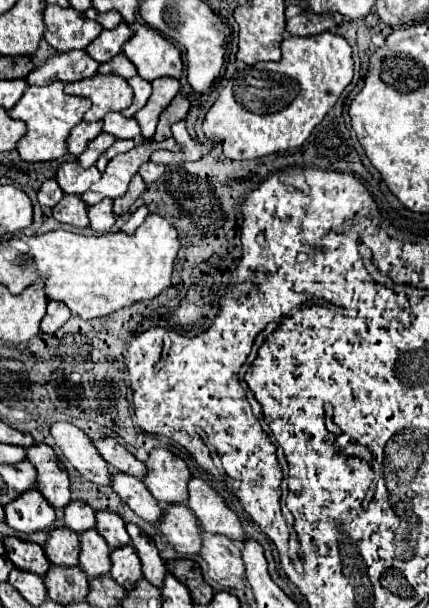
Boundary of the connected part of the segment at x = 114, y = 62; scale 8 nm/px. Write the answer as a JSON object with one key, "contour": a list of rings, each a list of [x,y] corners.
{"contour":[[[120,52],[116,58],[100,64],[98,72],[100,74],[118,74],[122,78],[132,78],[132,76],[136,76],[136,66]]]}

